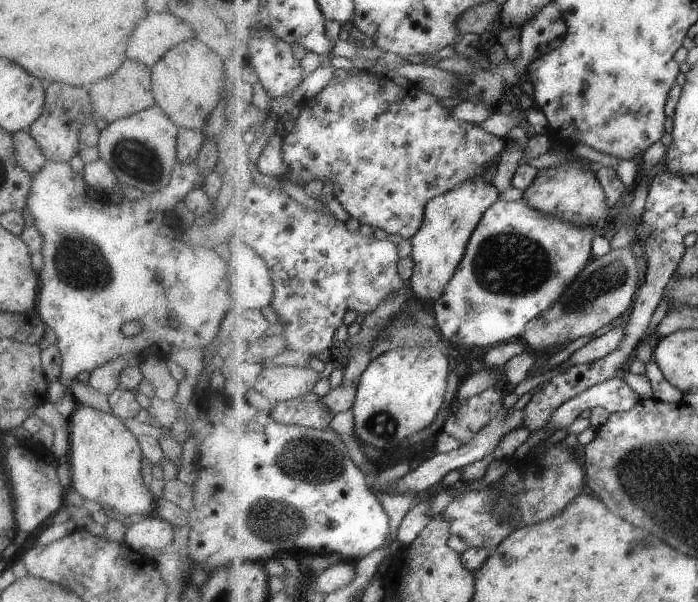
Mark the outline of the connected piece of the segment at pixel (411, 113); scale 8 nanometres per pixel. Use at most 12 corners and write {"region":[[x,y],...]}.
{"region":[[368,71],[308,95],[285,181],[412,239],[502,137]]}

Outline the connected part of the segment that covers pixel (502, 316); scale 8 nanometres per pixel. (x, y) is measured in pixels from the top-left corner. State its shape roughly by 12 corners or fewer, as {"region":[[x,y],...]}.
{"region":[[498,200],[433,303],[465,348],[522,336],[597,226]]}

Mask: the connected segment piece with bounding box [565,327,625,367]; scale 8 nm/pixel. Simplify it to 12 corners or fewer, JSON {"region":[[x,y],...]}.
{"region":[[625,328],[612,329],[575,351],[565,363],[573,367],[615,352]]}

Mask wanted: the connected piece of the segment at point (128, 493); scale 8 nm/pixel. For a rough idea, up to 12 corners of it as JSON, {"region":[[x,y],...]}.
{"region":[[86,405],[67,418],[69,488],[152,514],[136,437]]}

